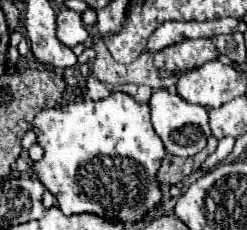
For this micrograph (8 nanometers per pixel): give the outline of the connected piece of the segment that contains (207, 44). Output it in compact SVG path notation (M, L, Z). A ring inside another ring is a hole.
M187 39L155 53L155 65L169 73L185 73L217 59L219 51L211 39Z

